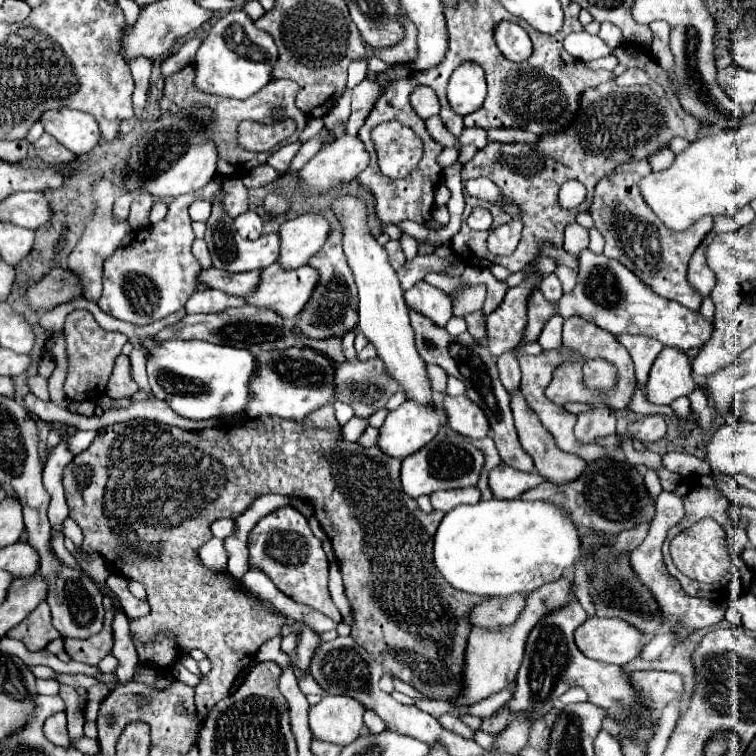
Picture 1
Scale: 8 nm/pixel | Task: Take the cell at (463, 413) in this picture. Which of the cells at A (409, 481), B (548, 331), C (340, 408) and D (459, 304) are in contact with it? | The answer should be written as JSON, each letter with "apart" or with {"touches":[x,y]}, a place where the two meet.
{"A":{"touches":[461,434]},"B":"apart","C":"apart","D":"apart"}

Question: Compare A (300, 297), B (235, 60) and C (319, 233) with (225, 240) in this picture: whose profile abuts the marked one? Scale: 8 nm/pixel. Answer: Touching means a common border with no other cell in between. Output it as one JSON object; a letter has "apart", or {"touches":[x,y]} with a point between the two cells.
{"A":{"touches":[268,265]},"B":"apart","C":{"touches":[279,243]}}

